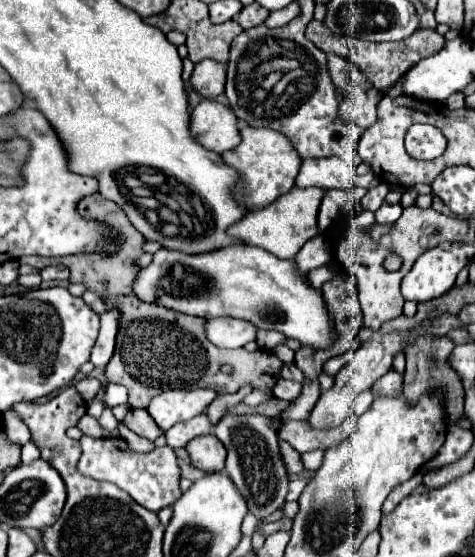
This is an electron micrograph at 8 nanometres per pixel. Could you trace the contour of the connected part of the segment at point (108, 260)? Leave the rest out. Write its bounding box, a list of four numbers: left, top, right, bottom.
[20,192,280,408]

